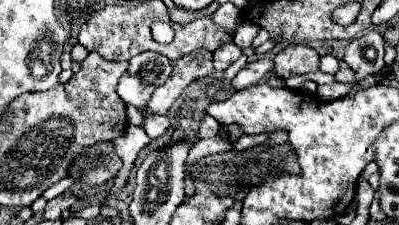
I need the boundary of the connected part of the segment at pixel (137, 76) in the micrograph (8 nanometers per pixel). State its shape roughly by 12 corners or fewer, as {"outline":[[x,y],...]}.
{"outline":[[158,52],[130,58],[118,96],[144,110],[172,64]]}

